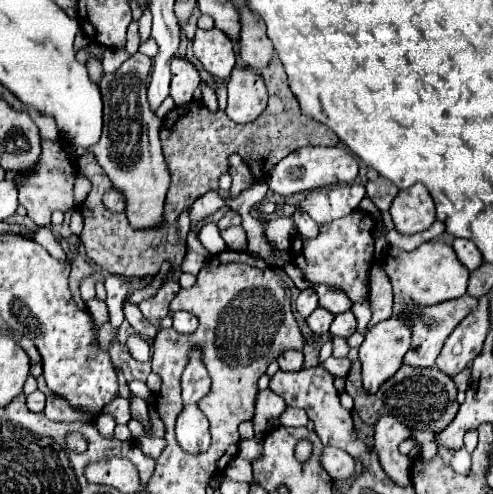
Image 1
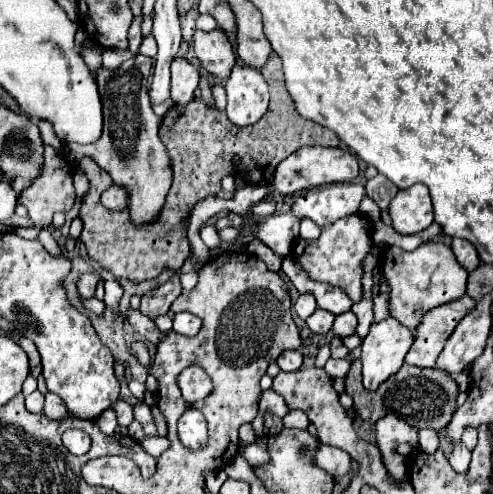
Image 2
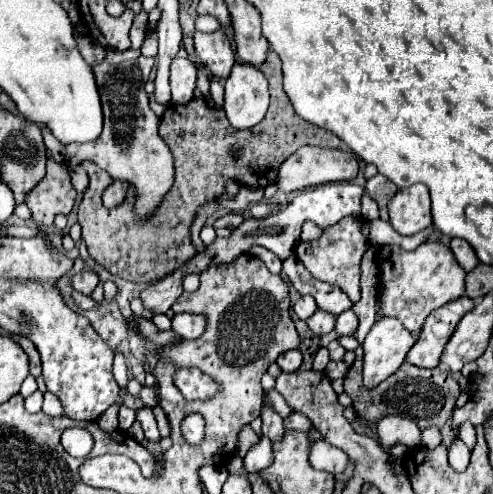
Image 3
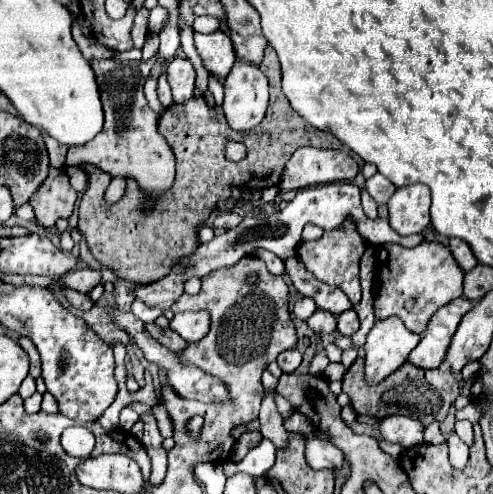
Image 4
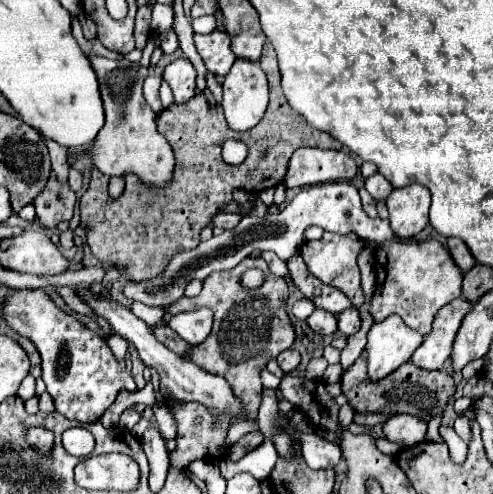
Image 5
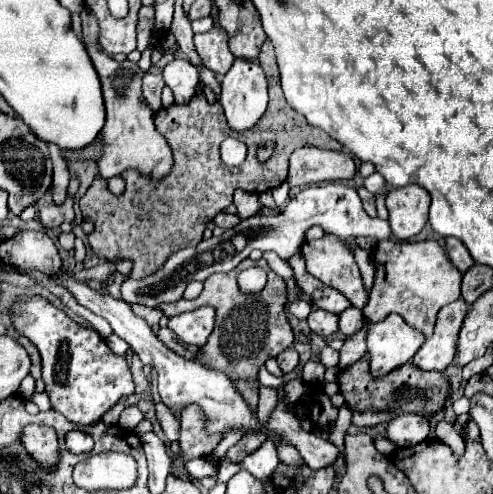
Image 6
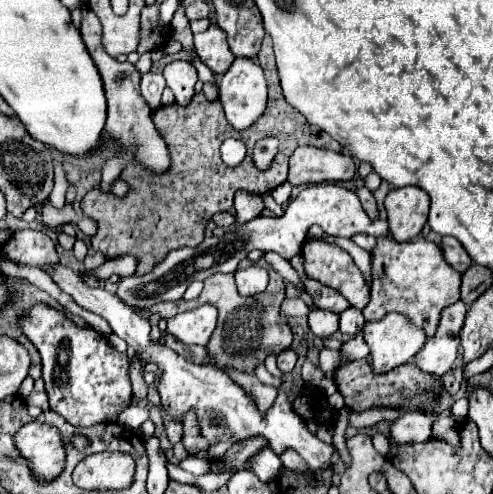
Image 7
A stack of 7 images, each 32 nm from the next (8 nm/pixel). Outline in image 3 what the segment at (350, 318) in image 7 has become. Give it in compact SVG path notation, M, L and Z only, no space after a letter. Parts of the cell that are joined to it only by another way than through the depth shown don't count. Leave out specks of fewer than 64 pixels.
M352 310L342 312L340 316L336 316L336 332L340 336L352 336L356 332L356 328L358 328L358 318Z

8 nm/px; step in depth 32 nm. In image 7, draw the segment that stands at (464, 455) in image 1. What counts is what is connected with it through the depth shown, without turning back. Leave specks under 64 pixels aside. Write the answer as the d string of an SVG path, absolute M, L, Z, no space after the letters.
M434 414L434 438L444 438L448 442L456 442L458 434L456 434L456 420L454 418L444 418L440 414Z

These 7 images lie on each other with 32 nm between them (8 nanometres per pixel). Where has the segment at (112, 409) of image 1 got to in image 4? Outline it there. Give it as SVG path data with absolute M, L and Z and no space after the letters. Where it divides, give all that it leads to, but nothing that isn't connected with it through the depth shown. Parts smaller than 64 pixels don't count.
M124 408L119 416L119 427L129 432L132 426L139 420L140 416L132 408Z

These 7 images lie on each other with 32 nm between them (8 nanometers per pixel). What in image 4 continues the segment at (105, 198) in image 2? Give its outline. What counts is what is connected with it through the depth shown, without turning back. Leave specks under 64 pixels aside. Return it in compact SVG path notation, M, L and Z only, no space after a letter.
M112 178L108 190L106 190L106 204L114 204L122 198L126 184L122 184L122 178Z

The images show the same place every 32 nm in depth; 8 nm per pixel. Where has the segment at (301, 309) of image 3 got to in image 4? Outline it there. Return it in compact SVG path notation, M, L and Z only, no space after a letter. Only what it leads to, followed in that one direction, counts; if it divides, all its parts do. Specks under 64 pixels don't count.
M302 298L302 300L298 300L298 302L292 306L294 316L296 316L296 318L300 318L300 320L310 318L310 316L314 314L314 310L316 310L316 304L314 304L314 300L312 300L312 298Z

